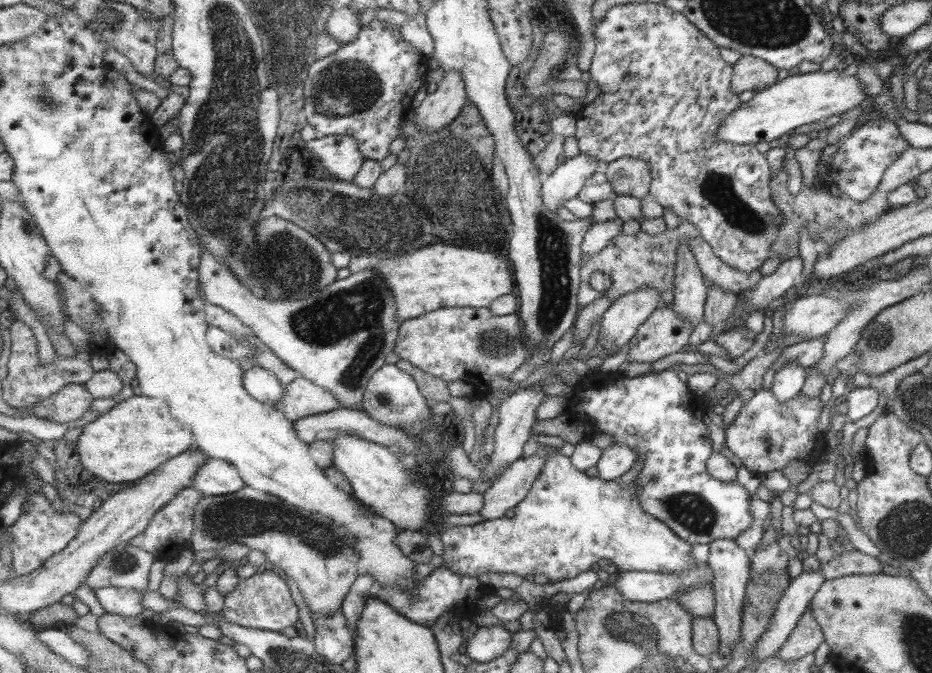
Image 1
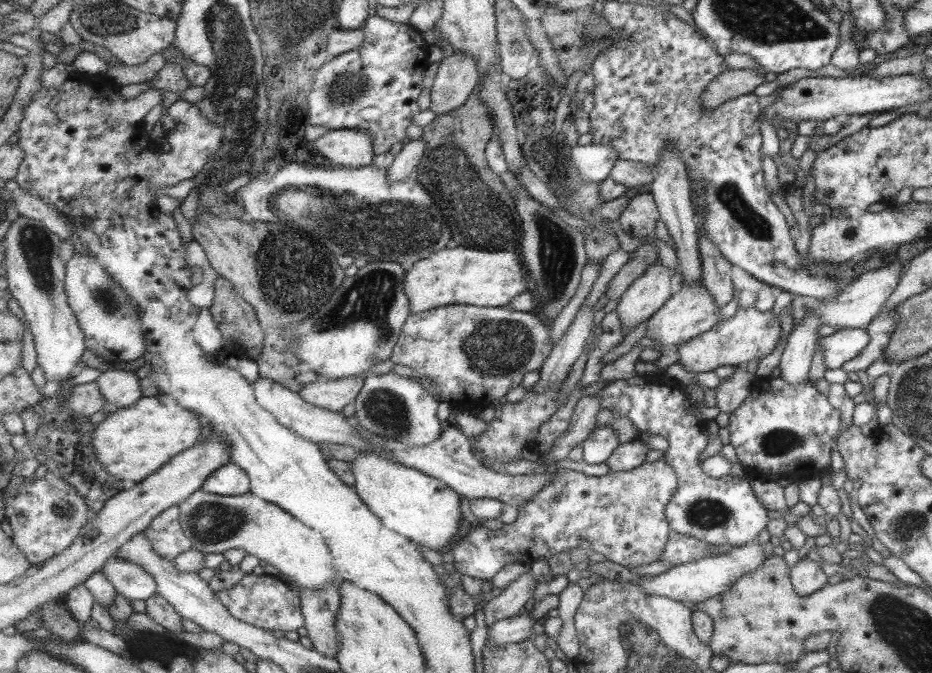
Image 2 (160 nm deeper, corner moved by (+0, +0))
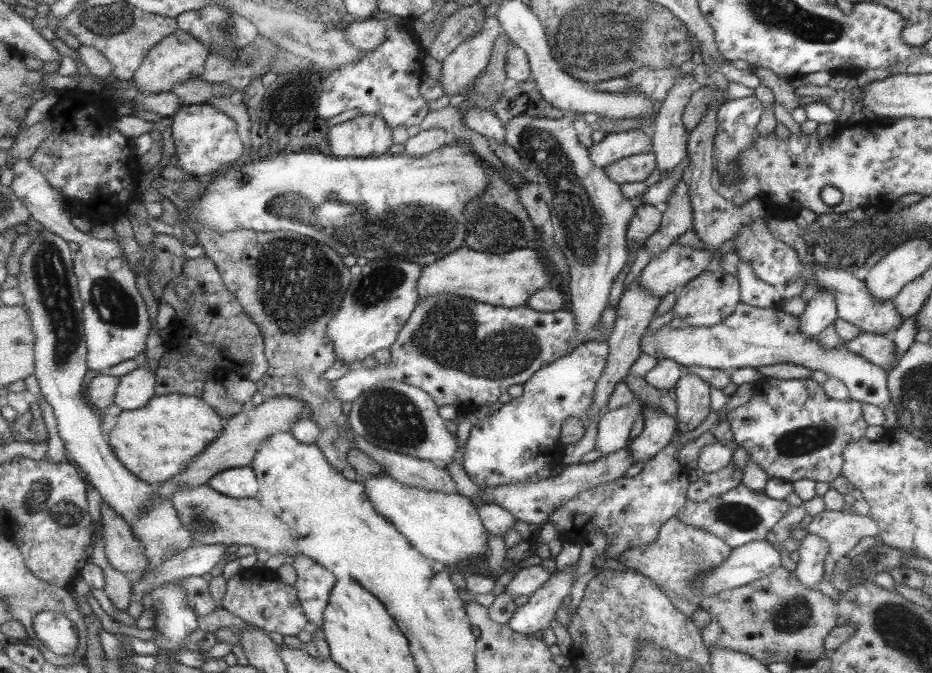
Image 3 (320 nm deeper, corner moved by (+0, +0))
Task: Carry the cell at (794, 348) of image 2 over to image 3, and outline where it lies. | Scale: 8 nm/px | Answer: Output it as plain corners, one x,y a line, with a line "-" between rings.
817,291
807,301
805,310
797,320
806,337
815,337
837,318
834,294
831,291

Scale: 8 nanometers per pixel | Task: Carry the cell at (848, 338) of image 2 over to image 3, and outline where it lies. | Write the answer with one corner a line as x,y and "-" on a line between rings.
859,332
857,337
849,341
842,341
839,347
846,348
849,352
865,357
865,360
881,367
894,362
895,343
885,335

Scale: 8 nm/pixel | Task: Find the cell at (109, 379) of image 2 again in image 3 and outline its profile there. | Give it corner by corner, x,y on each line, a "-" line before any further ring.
147,366
137,367
135,370
119,376
121,379
116,396
116,406
123,410
137,410
145,408
152,398
155,398
157,388
156,371

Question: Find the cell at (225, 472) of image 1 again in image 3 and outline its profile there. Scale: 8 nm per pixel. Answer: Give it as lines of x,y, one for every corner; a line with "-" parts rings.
251,465
224,470
209,481
209,486
235,499
256,499
260,491
257,473

